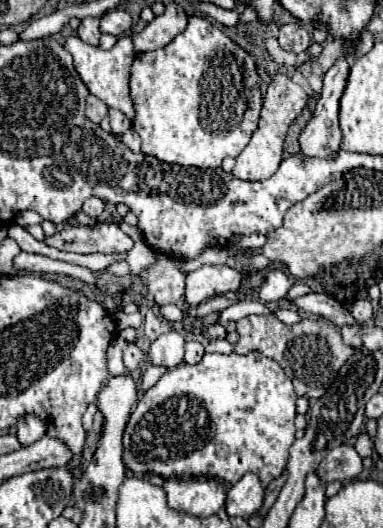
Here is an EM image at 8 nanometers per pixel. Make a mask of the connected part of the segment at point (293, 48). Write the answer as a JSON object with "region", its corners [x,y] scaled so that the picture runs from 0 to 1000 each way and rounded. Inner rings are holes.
{"region":[[[755,44],[728,55],[728,85],[760,100],[791,100],[812,85],[812,66],[786,44]]]}

